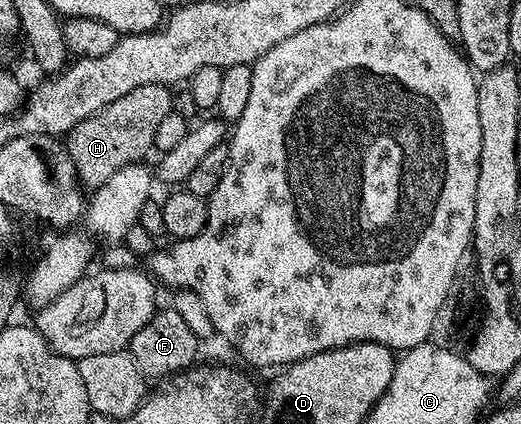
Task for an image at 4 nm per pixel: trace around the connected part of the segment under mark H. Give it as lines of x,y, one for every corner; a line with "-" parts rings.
167,85
136,86
136,90
116,98
116,102
104,106
104,110
84,118
84,122
77,124
64,140
79,181
87,189
96,190
108,182
116,170
145,161
145,156
155,151
156,129
170,116
173,107
174,96

